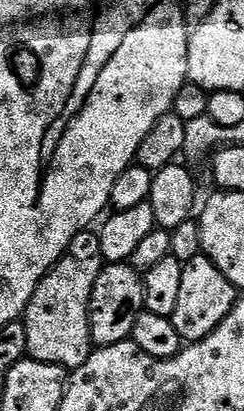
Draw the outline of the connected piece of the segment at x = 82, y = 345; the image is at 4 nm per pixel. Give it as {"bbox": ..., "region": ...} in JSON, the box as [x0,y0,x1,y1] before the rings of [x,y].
{"bbox":[22,231,105,371],"region":[[[85,231],[77,235],[70,243],[70,247],[61,255],[58,264],[41,279],[22,314],[28,344],[27,356],[31,360],[54,363],[69,371],[82,367],[82,363],[86,363],[86,359],[92,354],[94,348],[88,322],[88,308],[94,291],[94,283],[98,283],[98,275],[104,269],[105,264],[99,232]]]}

